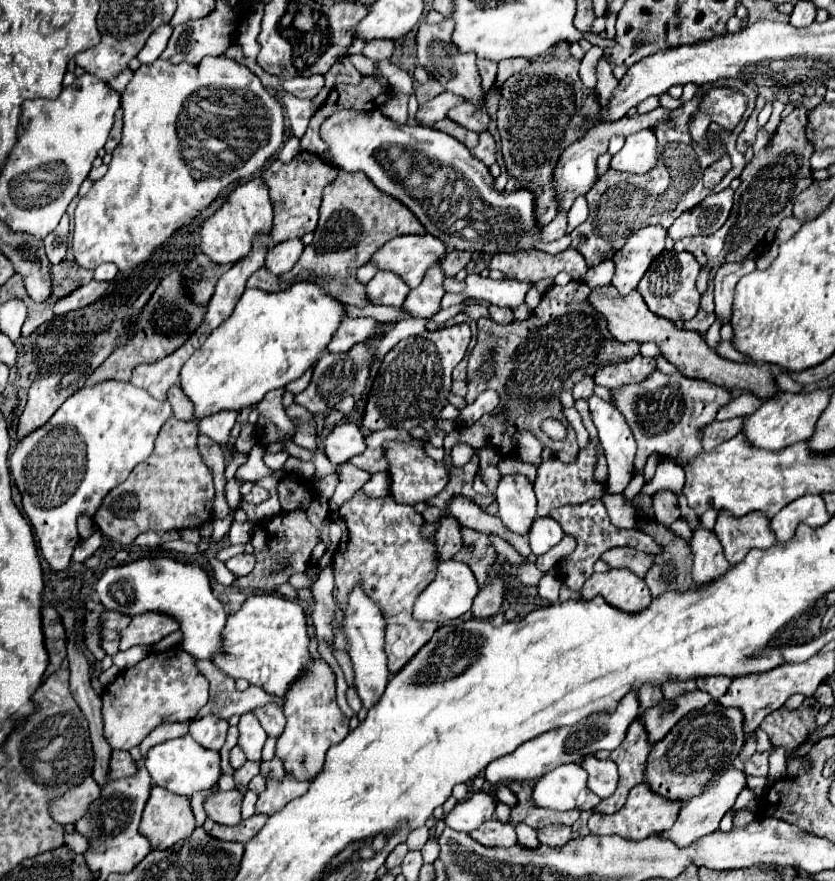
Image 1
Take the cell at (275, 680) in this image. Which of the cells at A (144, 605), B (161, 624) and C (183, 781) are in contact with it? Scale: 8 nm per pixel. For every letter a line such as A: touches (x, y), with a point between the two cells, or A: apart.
A: touches (222, 637)
B: apart
C: apart

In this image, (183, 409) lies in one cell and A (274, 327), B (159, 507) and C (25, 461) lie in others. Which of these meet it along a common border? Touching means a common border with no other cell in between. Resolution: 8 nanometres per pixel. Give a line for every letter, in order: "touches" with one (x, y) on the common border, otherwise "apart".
A: touches (190, 400)
B: touches (181, 420)
C: touches (171, 407)

